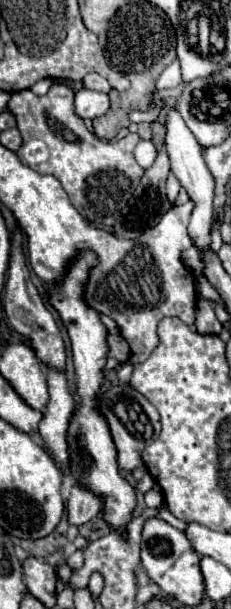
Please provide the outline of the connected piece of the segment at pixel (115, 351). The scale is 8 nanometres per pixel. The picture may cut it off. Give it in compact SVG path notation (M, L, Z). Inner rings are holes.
M106 315L102 317L102 323L104 323L106 329L108 329L108 339L106 339L108 349L110 349L110 351L108 351L108 357L112 357L112 359L116 359L116 361L126 361L128 355L130 355L130 349L128 349L128 343L124 341L124 337L120 335L116 323L112 323L112 319L108 319Z

